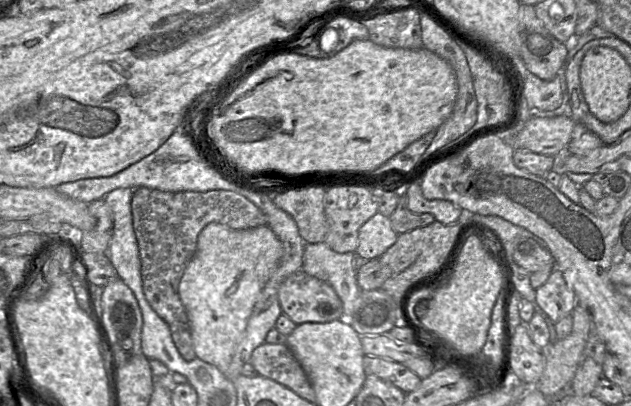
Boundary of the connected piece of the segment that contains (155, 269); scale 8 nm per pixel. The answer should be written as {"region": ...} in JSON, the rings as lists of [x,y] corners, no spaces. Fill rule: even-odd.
{"region":[[[140,187],[134,190],[131,210],[133,228],[139,247],[142,287],[145,298],[152,309],[168,324],[173,342],[180,355],[187,362],[191,362],[197,357],[192,343],[188,316],[179,297],[179,283],[187,264],[196,251],[197,238],[200,232],[210,223],[223,224],[235,230],[255,228],[267,225],[266,216],[244,196],[226,190],[166,192]]]}

